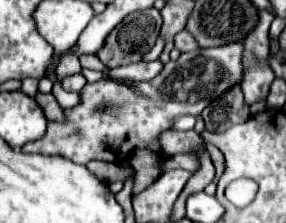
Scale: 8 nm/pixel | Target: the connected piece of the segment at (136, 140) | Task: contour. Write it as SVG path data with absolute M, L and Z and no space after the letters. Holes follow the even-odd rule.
M231 43L237 45L237 59L193 59L191 53L183 53L181 59L177 61L169 61L161 75L157 75L153 81L147 83L135 83L131 87L121 87L117 83L111 81L97 81L97 83L87 83L81 91L83 103L67 109L67 123L53 123L49 121L49 129L43 137L43 141L33 141L31 145L23 145L21 151L23 153L45 153L45 155L59 155L65 159L71 159L73 163L81 163L85 165L87 161L93 159L101 159L101 161L125 161L127 155L137 149L137 147L147 147L153 151L159 151L159 145L155 145L157 137L161 131L169 129L169 121L177 115L197 115L201 113L215 97L219 97L219 93L223 93L223 89L229 89L231 85L235 85L235 81L241 81L243 77L243 67L241 67L241 53L243 53L243 45L241 43ZM137 95L145 97L147 101L137 101Z

